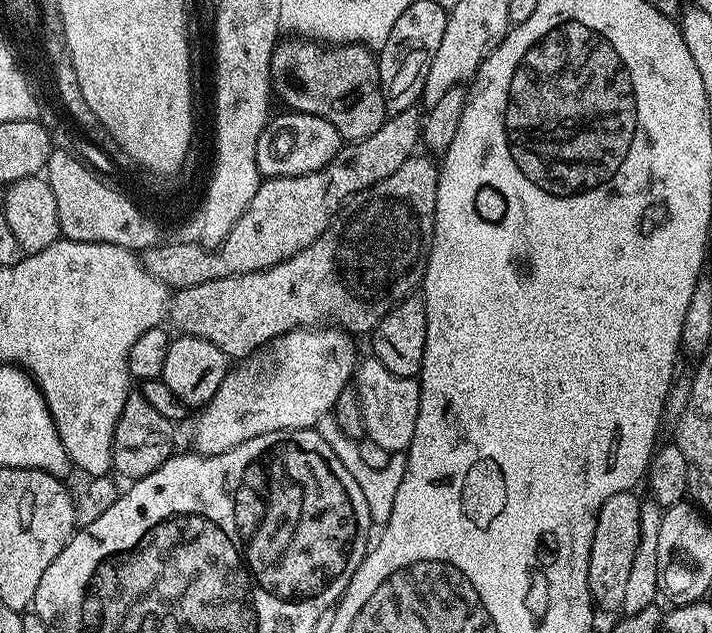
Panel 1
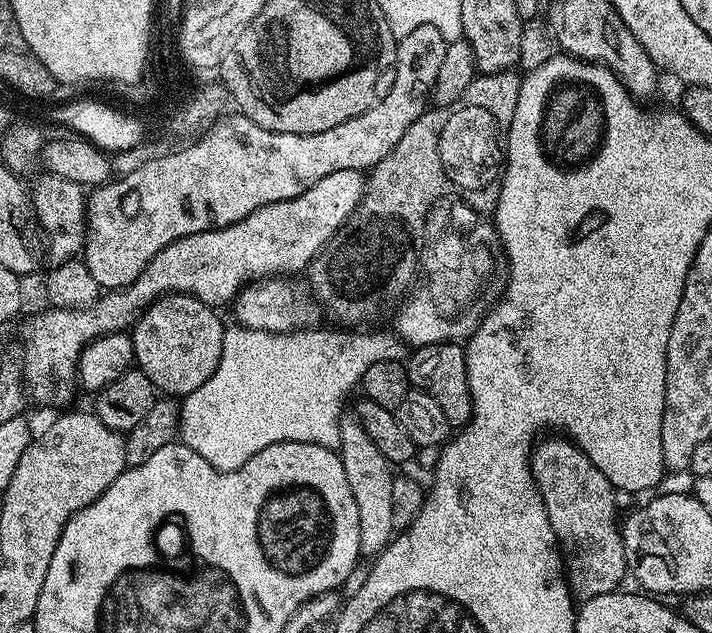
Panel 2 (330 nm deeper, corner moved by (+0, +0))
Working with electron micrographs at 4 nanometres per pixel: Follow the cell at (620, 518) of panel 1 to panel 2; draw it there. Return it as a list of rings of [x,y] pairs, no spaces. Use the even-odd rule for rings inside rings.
[[[556,438],[560,440],[544,440],[541,439],[539,443],[532,449],[532,477],[534,482],[538,486],[540,496],[544,499],[544,505],[546,506],[546,514],[550,518],[550,526],[554,530],[556,535],[556,544],[558,545],[564,562],[564,571],[566,573],[566,579],[568,581],[569,588],[572,589],[573,597],[577,601],[583,602],[590,598],[598,598],[598,594],[610,594],[617,591],[621,587],[620,584],[624,580],[624,572],[629,571],[628,559],[624,553],[624,540],[620,536],[621,525],[618,523],[618,516],[616,520],[616,496],[618,497],[617,489],[613,488],[610,481],[606,478],[606,474],[602,474],[602,470],[598,470],[598,466],[594,466],[594,462],[590,462],[590,458],[586,458],[584,451],[579,448],[578,445],[572,443],[567,438]]]

